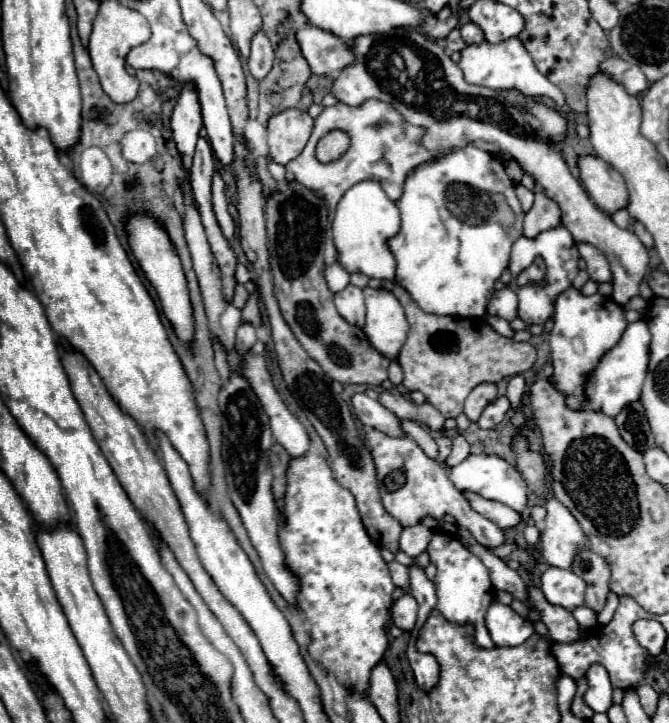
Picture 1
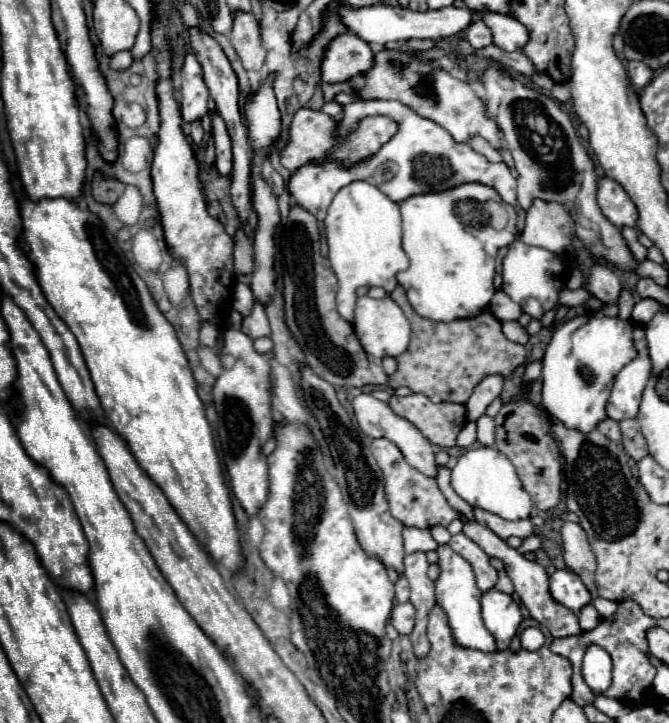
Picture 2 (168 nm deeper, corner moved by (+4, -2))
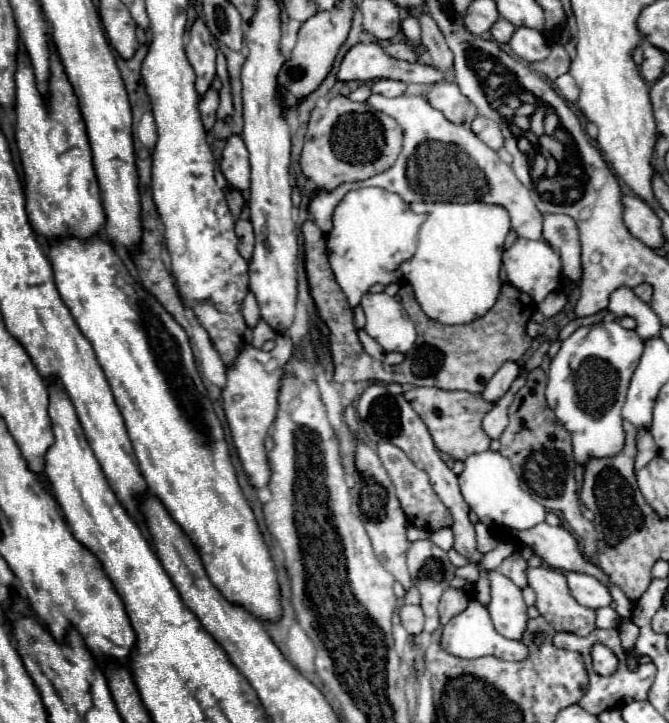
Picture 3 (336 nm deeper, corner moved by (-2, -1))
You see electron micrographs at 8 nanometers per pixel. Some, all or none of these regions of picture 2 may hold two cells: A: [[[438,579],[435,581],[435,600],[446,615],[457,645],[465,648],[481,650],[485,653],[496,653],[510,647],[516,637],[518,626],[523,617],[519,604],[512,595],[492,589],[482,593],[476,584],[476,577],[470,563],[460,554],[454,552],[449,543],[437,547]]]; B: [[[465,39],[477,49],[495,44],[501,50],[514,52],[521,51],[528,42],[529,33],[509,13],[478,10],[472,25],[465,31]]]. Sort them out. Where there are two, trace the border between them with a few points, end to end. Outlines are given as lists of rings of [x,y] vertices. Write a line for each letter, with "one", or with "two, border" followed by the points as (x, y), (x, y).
A: two, border (483, 593), (480, 596), (480, 614), (485, 628), (494, 640), (497, 650)
B: two, border (475, 19), (478, 18), (489, 30), (493, 43)

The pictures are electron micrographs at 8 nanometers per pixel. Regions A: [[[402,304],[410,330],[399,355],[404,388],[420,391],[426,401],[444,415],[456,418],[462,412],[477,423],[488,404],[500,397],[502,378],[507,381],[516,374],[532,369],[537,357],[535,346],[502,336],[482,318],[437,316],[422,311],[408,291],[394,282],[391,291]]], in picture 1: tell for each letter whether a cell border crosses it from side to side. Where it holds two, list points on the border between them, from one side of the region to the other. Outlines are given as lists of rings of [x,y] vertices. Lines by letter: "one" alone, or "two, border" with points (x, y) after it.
A: two, border (498, 385), (488, 381), (478, 383), (465, 397), (462, 406), (463, 411)

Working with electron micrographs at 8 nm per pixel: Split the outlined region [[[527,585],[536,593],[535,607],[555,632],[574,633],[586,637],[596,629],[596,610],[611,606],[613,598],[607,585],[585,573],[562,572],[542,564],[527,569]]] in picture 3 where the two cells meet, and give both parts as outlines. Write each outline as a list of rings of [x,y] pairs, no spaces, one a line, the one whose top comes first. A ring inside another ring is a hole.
[[[542,564],[540,567],[527,569],[527,585],[536,593],[535,607],[545,622],[555,629],[555,632],[574,633],[586,637],[596,629],[596,610],[584,607],[575,601],[567,585],[565,572]]]
[[[565,572],[567,585],[578,604],[598,610],[611,606],[613,598],[607,585],[585,573]]]

